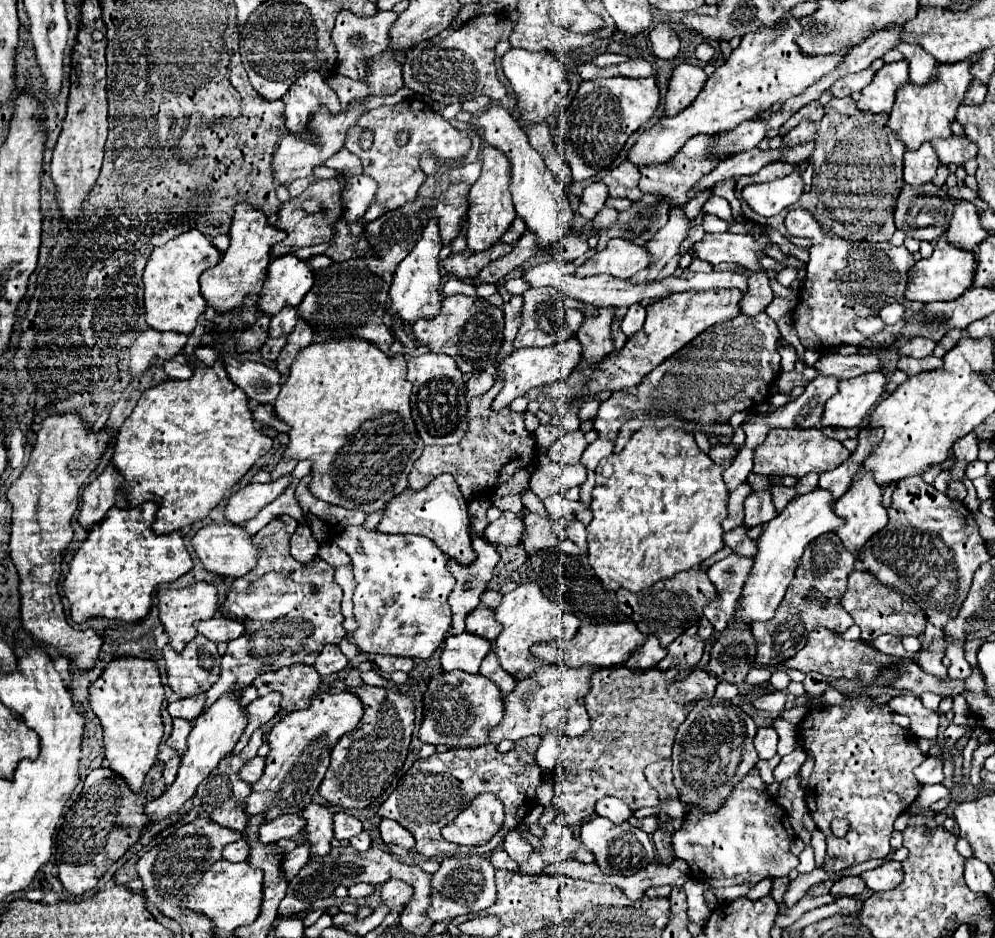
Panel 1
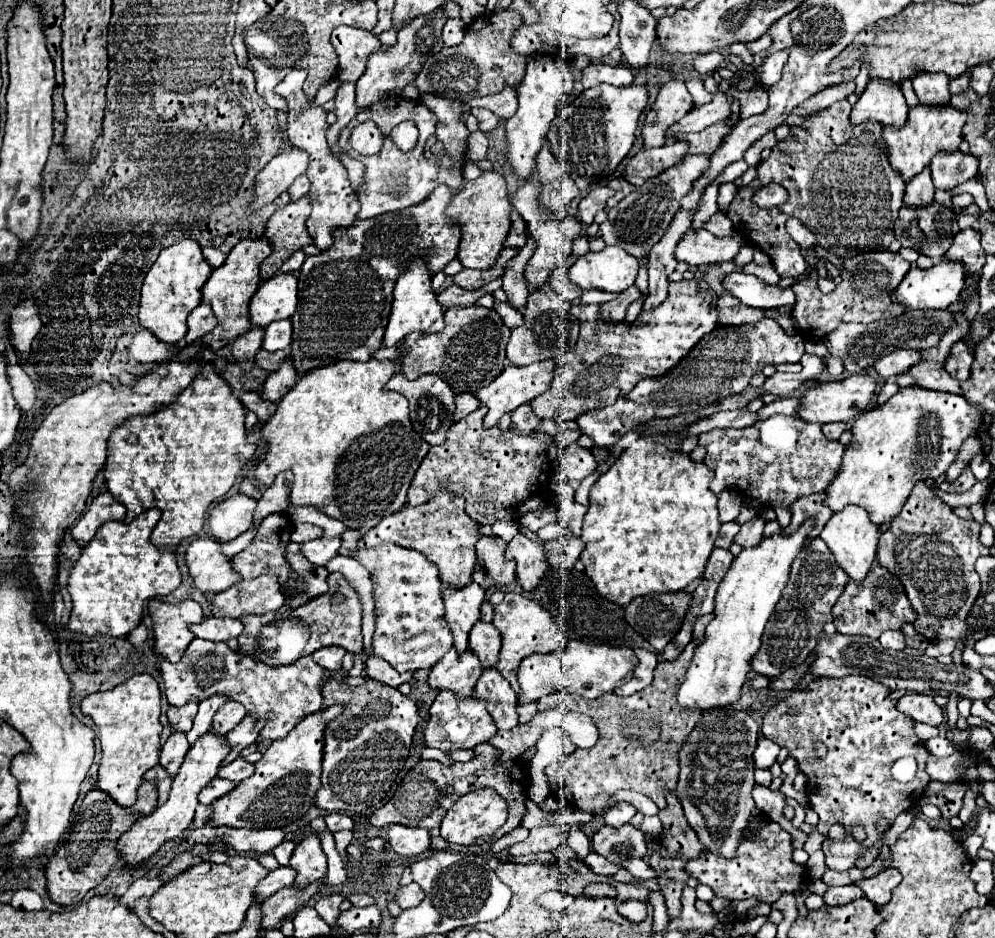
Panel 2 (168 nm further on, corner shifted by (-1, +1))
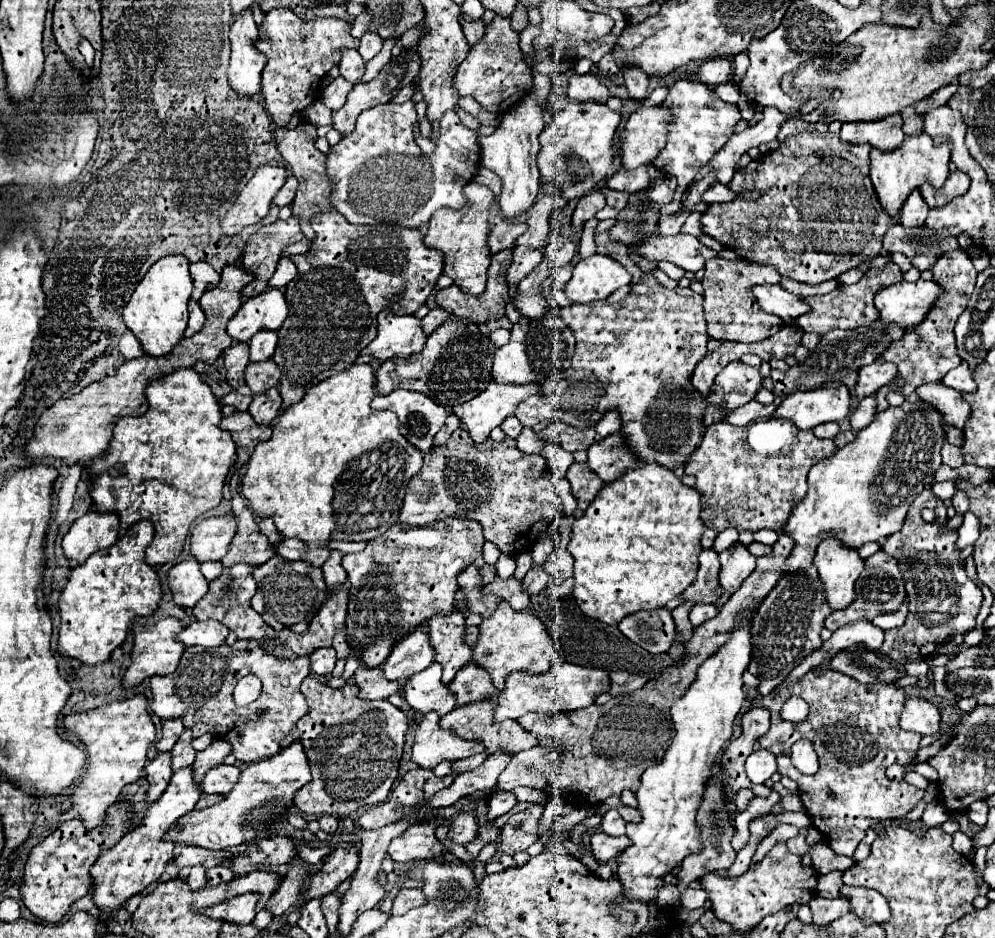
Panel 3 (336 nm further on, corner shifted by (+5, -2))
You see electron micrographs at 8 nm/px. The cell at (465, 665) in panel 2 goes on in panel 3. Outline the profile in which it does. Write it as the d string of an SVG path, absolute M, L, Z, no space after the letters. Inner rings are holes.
M431 664L425 672L419 672L417 676L411 676L403 688L407 704L427 714L431 710L439 712L439 716L449 714L455 708L453 692L449 692L447 684L441 680L441 664Z

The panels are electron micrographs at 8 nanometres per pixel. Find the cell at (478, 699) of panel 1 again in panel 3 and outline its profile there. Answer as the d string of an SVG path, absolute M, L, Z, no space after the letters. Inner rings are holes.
M427 712L415 732L411 760L421 768L433 768L441 760L461 760L483 752L481 740L461 740L453 732L443 730L435 712Z

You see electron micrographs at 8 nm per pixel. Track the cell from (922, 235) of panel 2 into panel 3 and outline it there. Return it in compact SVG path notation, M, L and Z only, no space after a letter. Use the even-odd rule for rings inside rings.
M895 224L883 238L883 248L893 254L901 252L909 258L913 268L931 270L939 254L959 248L955 236L937 236L937 232L929 232L929 228L905 228L903 224Z

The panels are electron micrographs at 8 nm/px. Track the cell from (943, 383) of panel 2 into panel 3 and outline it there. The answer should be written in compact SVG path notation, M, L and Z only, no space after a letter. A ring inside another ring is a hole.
M935 382L935 384L921 384L917 388L917 396L929 404L933 404L941 414L943 418L957 426L959 430L965 426L967 418L969 418L969 404L963 400L963 396L953 390L953 388L947 388L945 384L941 382Z

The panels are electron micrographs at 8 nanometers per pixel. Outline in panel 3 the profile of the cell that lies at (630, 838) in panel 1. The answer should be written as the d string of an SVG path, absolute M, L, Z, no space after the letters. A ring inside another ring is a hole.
M601 830L591 834L591 852L599 862L609 862L609 860L621 856L621 852L629 844L631 844L631 840L627 836L609 836Z

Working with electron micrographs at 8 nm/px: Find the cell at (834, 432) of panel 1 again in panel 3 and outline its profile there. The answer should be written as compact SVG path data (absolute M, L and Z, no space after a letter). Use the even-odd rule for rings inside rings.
M827 422L827 424L821 424L821 426L813 428L813 434L817 438L833 438L837 432L839 432L839 424L837 422Z

